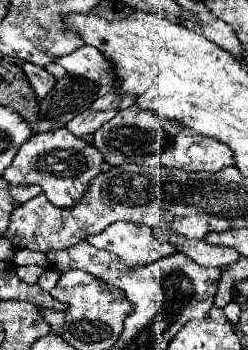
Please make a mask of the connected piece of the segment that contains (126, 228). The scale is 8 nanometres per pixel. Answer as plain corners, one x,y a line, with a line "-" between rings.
118,221
106,227
102,233
90,235
86,239
90,245
98,249
118,255
128,267
152,263
166,255
176,253
176,247
170,243
158,241
150,227
128,223
128,221

